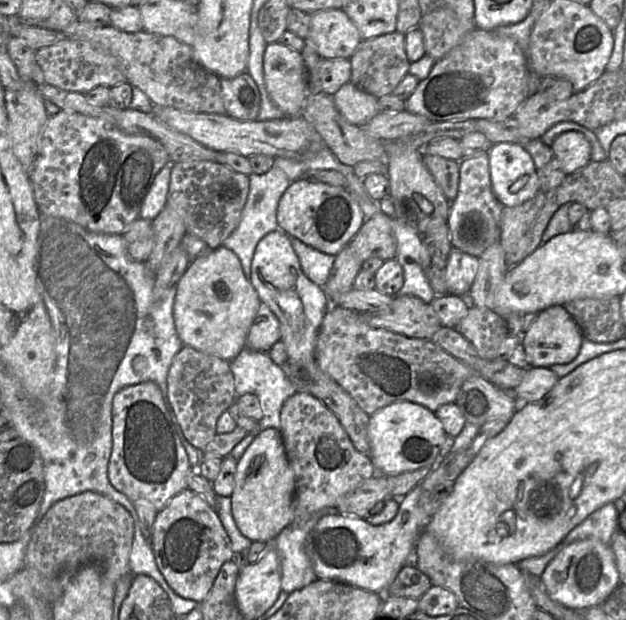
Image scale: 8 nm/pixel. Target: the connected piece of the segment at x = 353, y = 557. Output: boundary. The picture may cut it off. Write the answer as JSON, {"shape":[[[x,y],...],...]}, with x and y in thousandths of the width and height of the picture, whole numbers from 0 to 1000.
{"shape":[[[749,723],[717,729],[673,779],[639,803],[637,824],[620,844],[593,847],[578,834],[556,834],[538,824],[519,824],[489,876],[489,889],[506,934],[553,940],[615,965],[620,947],[641,918],[649,911],[666,910],[665,879],[682,847],[679,827],[669,815],[674,794],[688,790],[701,781],[725,779],[754,740],[756,734]]]}

